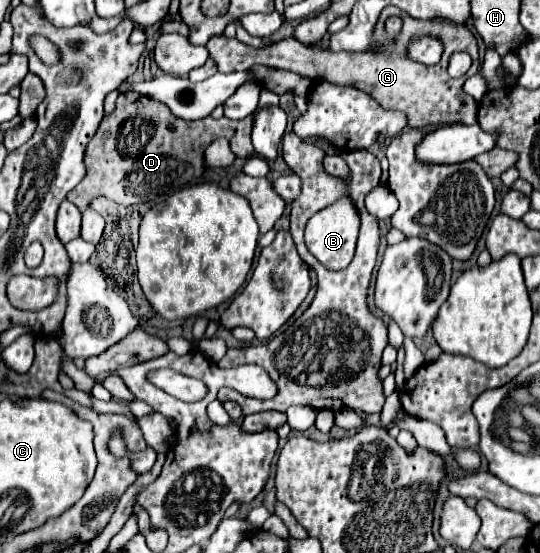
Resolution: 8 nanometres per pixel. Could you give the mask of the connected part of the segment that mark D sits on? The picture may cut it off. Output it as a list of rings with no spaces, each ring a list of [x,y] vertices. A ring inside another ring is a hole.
[[[135,92],[119,94],[115,110],[105,114],[97,134],[87,144],[87,174],[79,186],[67,194],[67,200],[71,200],[81,212],[95,196],[107,196],[117,204],[129,206],[151,202],[157,194],[157,202],[161,202],[173,192],[197,182],[197,178],[203,174],[203,150],[217,138],[227,138],[237,158],[255,156],[251,126],[253,116],[247,116],[245,120],[229,120],[225,116],[215,120],[213,116],[207,116],[187,122],[183,118],[175,118],[175,114],[171,114],[163,102],[155,102]],[[129,186],[135,186],[135,192],[129,192]]]

